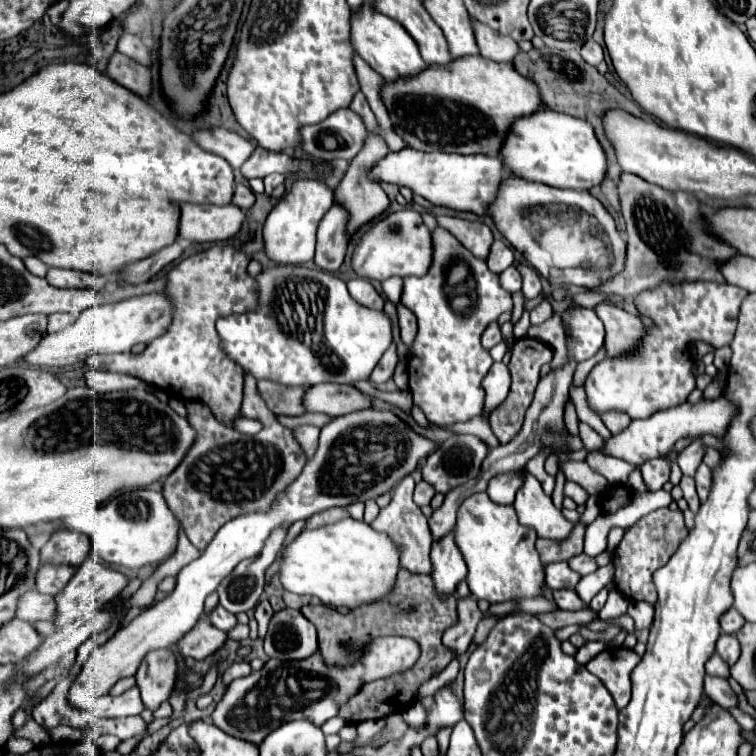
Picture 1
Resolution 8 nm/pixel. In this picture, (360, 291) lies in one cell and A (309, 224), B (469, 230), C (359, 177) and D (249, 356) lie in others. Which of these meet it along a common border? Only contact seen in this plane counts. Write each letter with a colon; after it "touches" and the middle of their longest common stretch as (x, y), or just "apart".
A: apart
B: apart
C: apart
D: touches (357, 301)

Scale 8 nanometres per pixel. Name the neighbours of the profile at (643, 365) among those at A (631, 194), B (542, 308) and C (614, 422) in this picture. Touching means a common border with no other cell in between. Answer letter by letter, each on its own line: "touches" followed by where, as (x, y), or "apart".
A: touches (678, 283)
B: apart
C: touches (617, 409)

